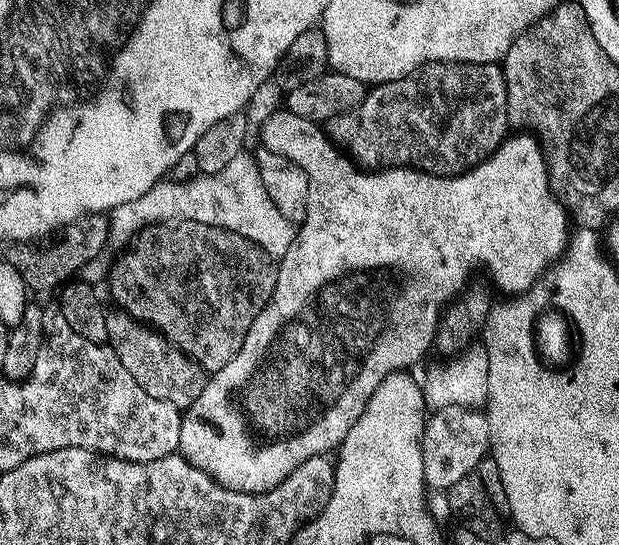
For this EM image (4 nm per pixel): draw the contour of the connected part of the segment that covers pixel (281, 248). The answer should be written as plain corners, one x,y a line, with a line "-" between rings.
247,150
239,152
237,158
233,158
233,162
229,162
229,166
217,174
199,174
181,183
164,178
141,194
141,198
133,198
133,202
121,202
121,206
112,208
109,213
110,247
122,249
132,243
133,237
142,228
164,220
192,220
233,230
233,234
249,238
249,242
272,258
282,258
285,250
289,250
295,241
296,234
296,229
282,216
281,210
273,206
265,191
265,182
261,182
261,170
257,170
254,155

